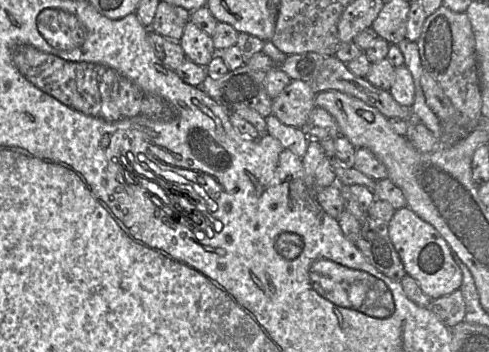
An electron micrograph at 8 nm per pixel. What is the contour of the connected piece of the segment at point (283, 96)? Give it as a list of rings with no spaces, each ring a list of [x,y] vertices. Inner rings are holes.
[[[291,80],[273,99],[272,114],[284,125],[303,128],[316,106],[316,95],[310,83]]]

